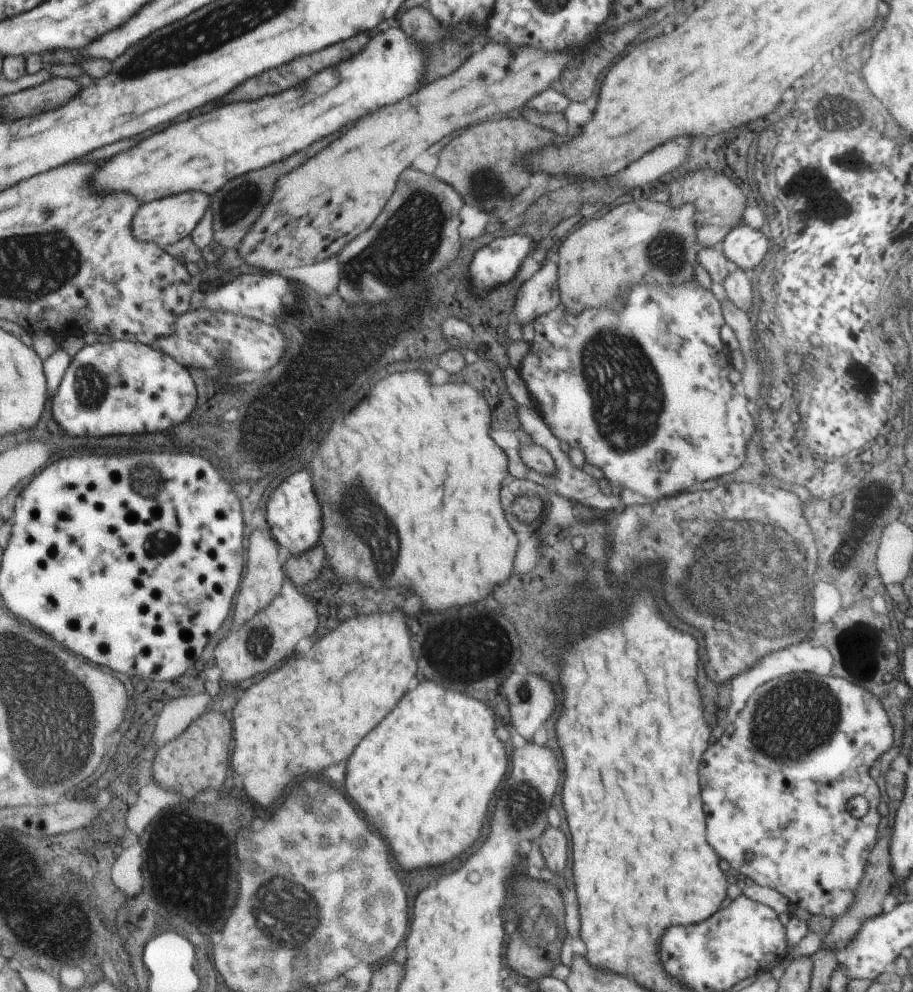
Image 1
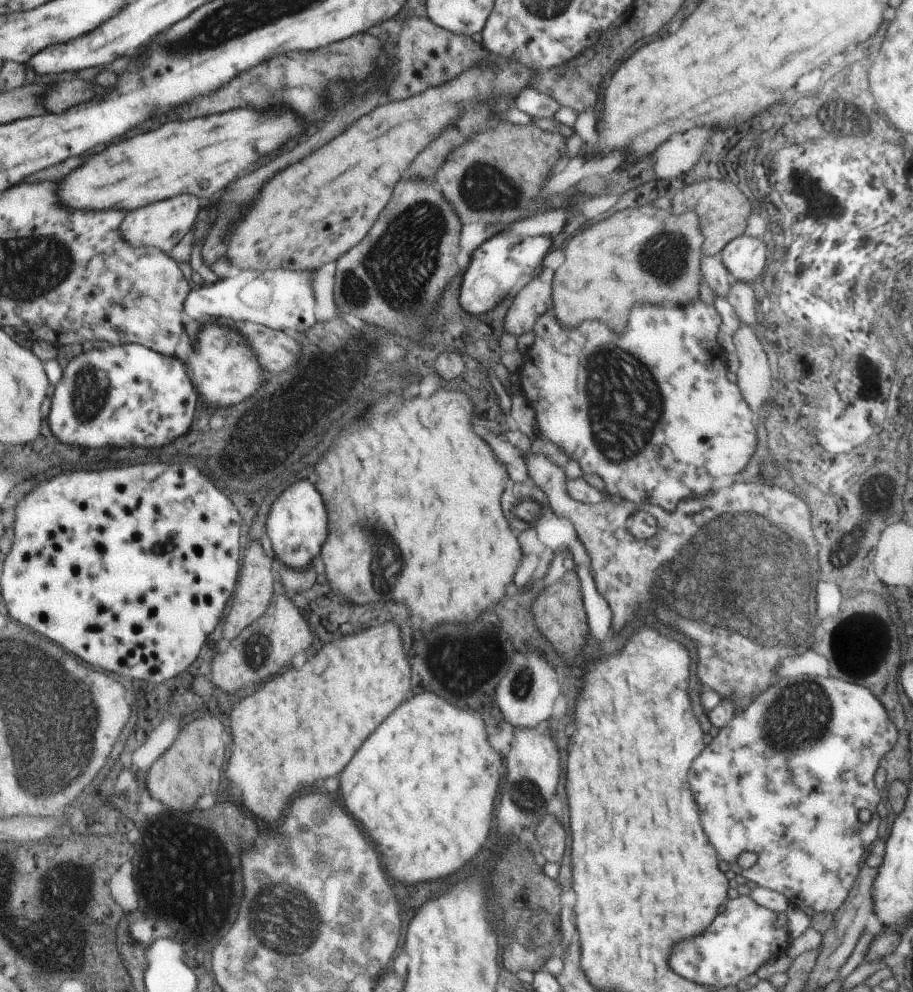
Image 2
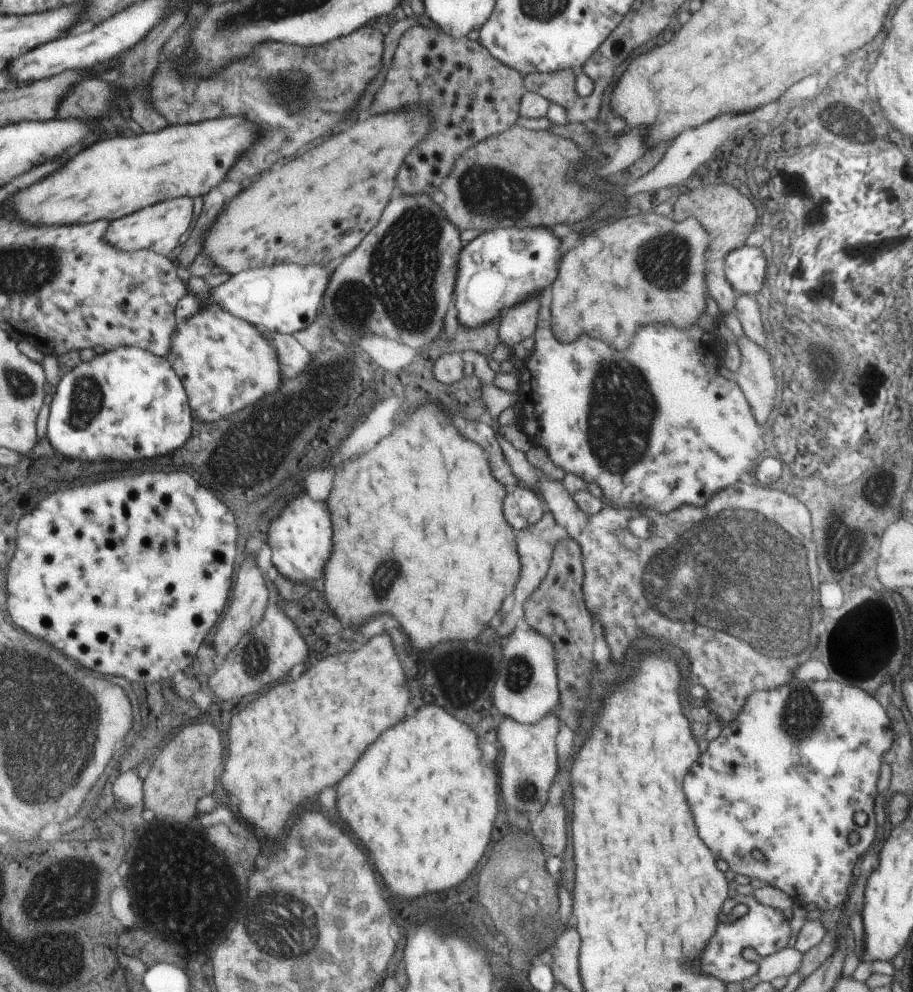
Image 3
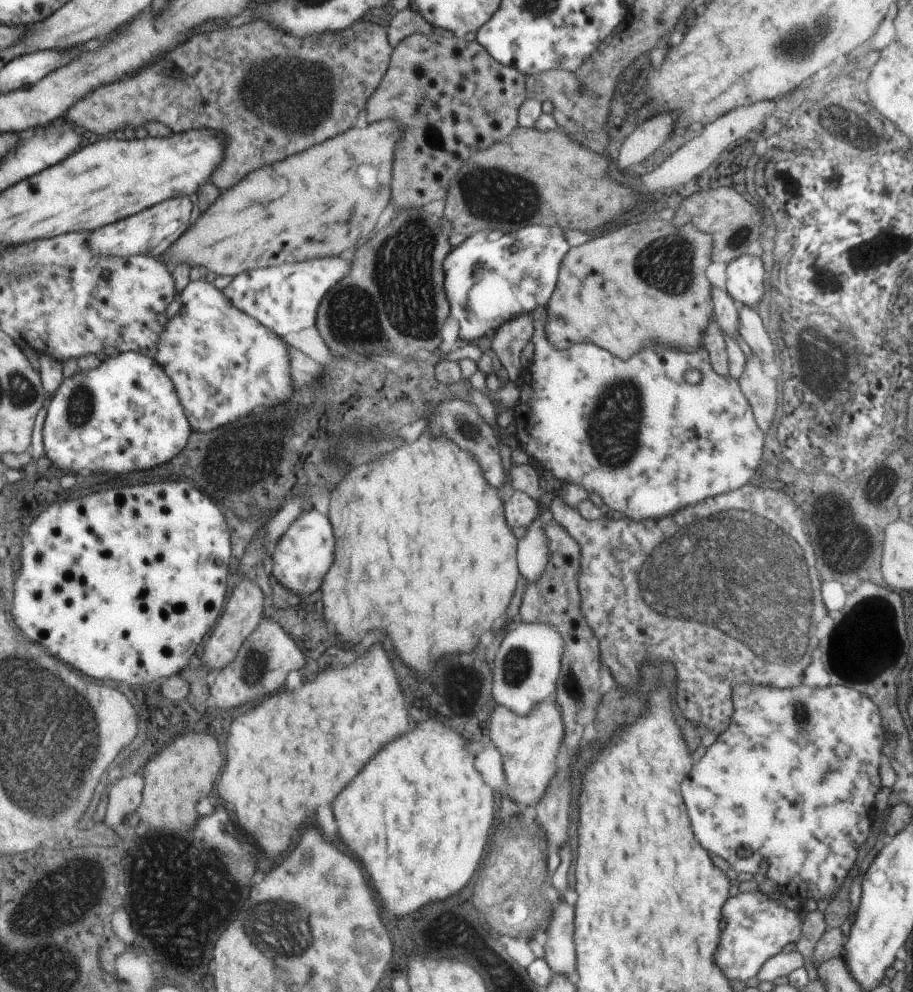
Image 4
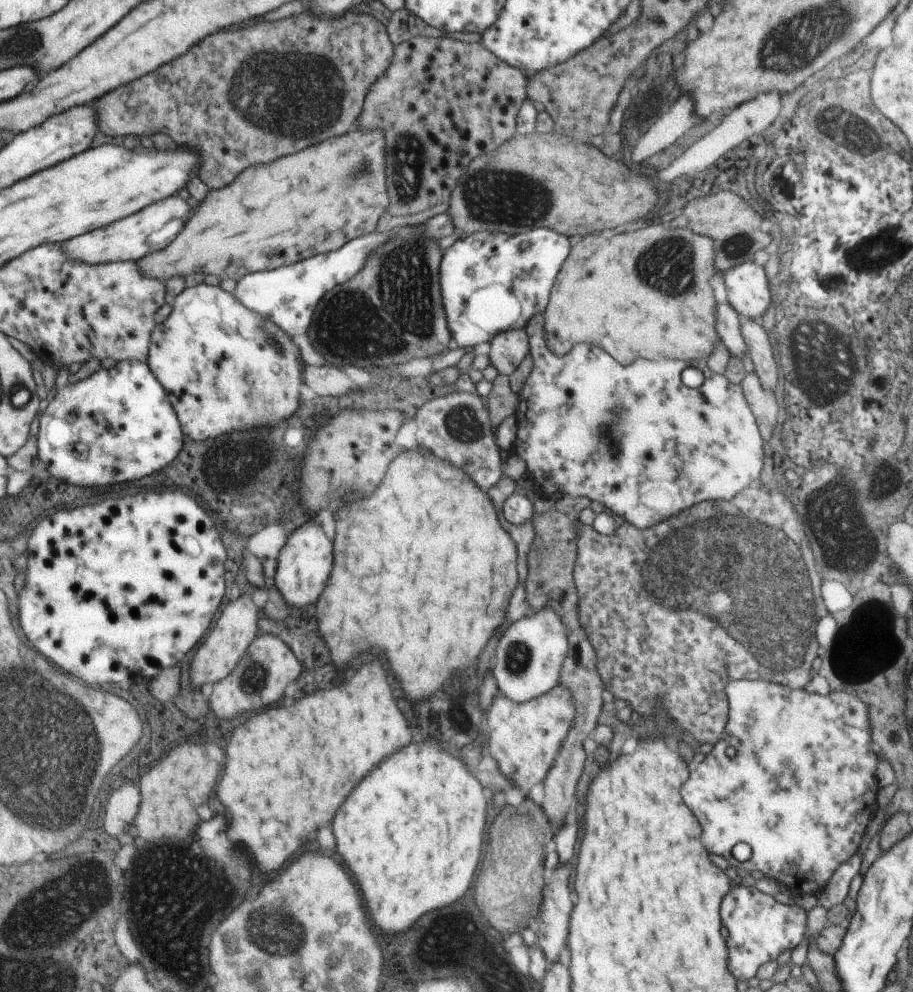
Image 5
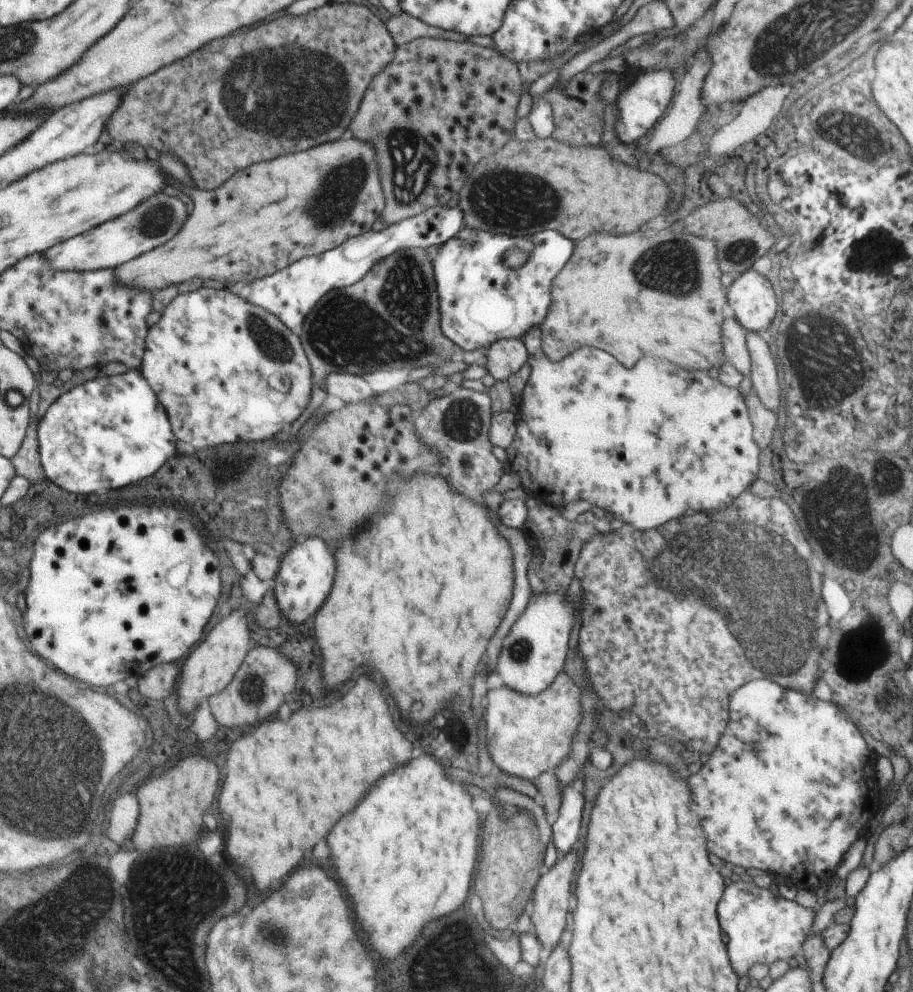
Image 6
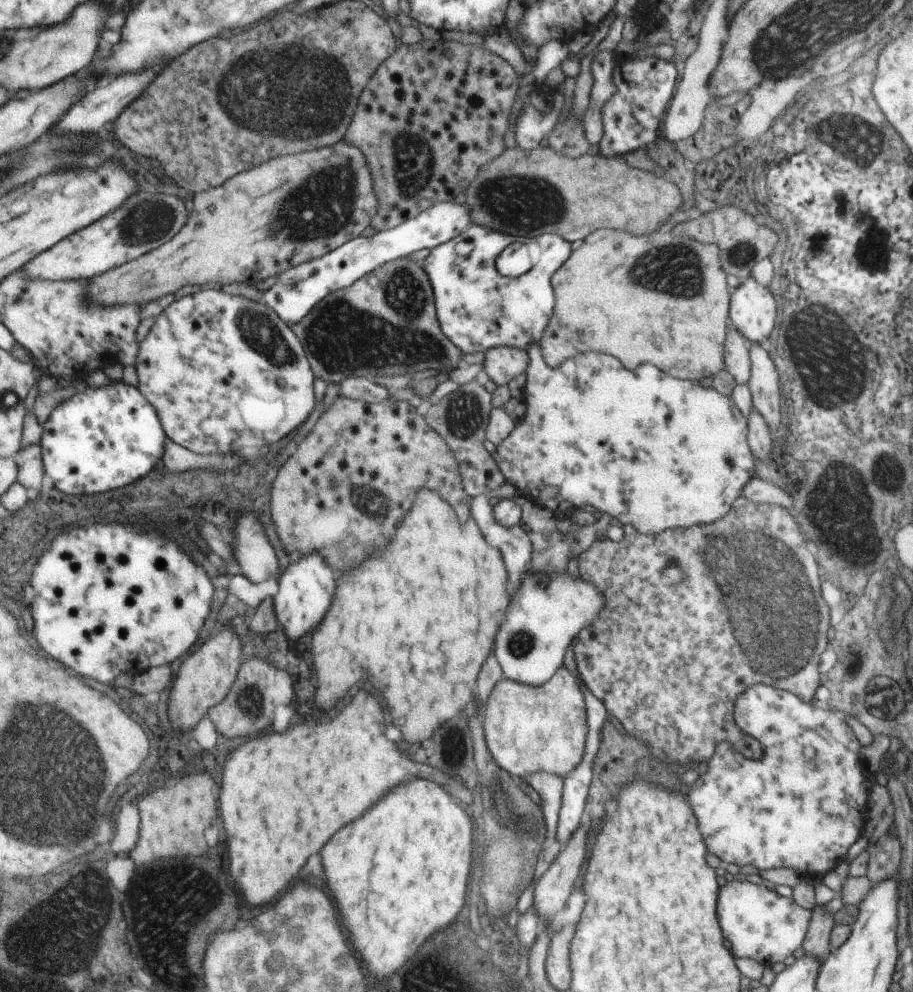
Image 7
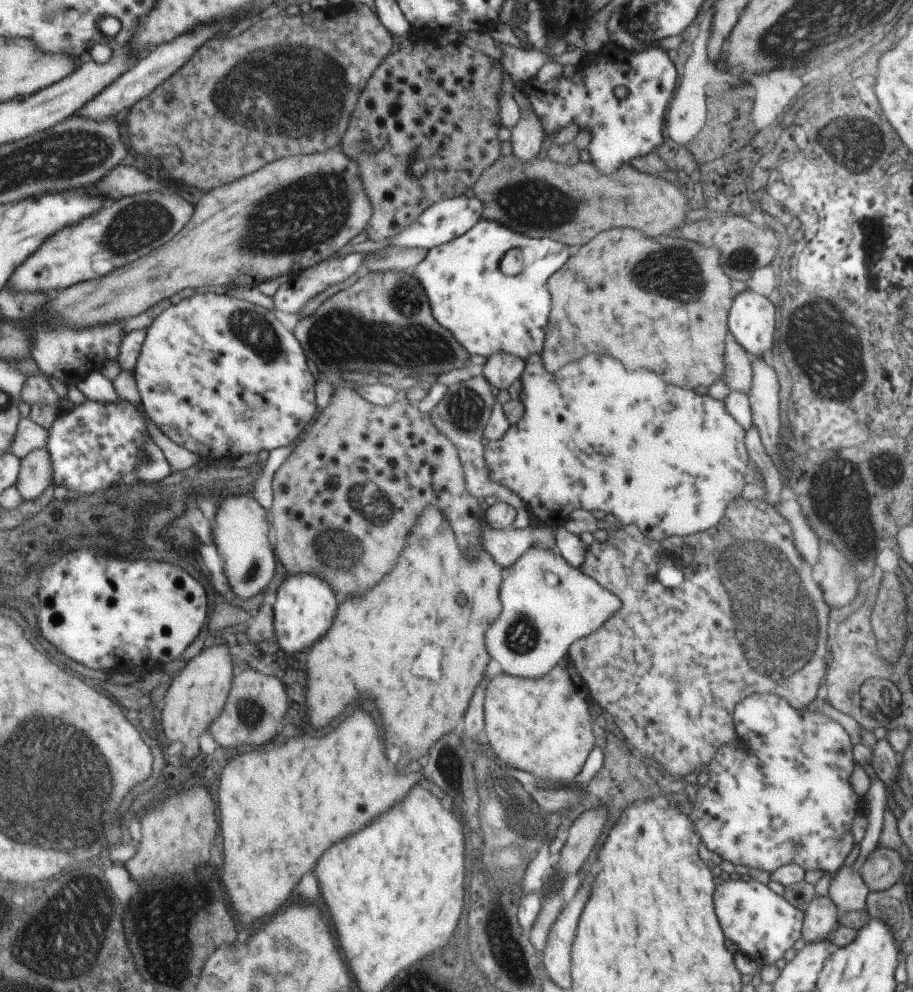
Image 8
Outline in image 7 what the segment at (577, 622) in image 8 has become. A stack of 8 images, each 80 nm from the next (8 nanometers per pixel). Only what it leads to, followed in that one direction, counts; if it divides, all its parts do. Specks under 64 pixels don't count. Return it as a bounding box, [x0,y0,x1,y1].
[494,570,605,685]

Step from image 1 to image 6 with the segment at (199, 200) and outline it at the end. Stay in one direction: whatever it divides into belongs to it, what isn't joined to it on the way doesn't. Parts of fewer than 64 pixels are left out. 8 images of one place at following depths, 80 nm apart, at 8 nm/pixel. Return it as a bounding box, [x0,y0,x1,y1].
[43,191,187,273]

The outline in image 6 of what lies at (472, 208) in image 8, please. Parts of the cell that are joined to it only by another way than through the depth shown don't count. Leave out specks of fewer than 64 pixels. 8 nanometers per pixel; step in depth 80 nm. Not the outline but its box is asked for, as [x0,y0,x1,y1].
[247,204,466,332]

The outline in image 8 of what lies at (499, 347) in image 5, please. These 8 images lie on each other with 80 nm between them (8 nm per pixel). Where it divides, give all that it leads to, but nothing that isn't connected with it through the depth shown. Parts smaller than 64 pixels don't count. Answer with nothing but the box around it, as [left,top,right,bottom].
[483,353,525,389]

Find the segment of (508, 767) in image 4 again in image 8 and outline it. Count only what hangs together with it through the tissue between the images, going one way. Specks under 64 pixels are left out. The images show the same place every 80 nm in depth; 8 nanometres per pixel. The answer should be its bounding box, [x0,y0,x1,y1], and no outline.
[483,657,595,785]

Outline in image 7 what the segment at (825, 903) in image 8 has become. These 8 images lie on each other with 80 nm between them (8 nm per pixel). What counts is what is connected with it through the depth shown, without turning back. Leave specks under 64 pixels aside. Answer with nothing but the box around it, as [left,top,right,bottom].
[802,904,836,964]

